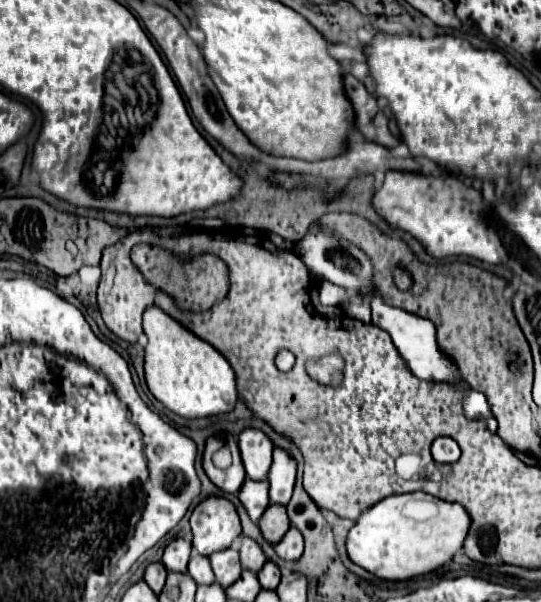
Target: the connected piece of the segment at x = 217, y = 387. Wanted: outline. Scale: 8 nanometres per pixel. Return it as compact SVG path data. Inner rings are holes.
M148 307L144 313L144 333L148 337L144 355L146 383L150 393L168 411L184 419L206 419L234 411L238 401L238 383L236 373L224 355L156 307Z

